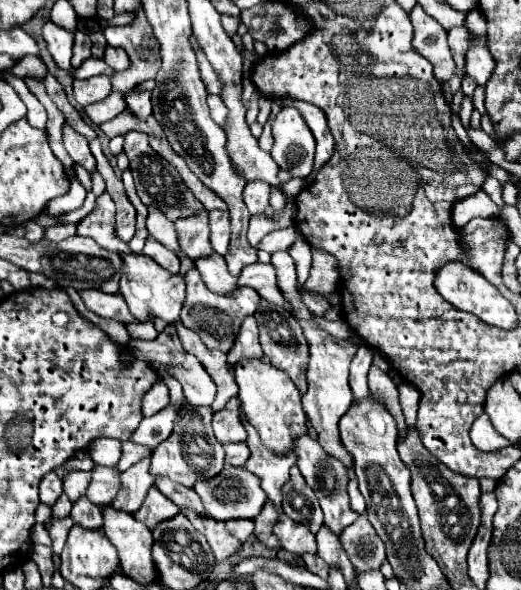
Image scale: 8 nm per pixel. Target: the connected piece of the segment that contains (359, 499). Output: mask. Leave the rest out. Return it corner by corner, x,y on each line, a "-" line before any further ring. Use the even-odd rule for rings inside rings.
355,477
349,481
347,491
349,491
349,505
351,505
351,509
353,509
355,513
363,513
363,511
365,511
365,499
363,499
363,495
361,495
359,489
357,489

